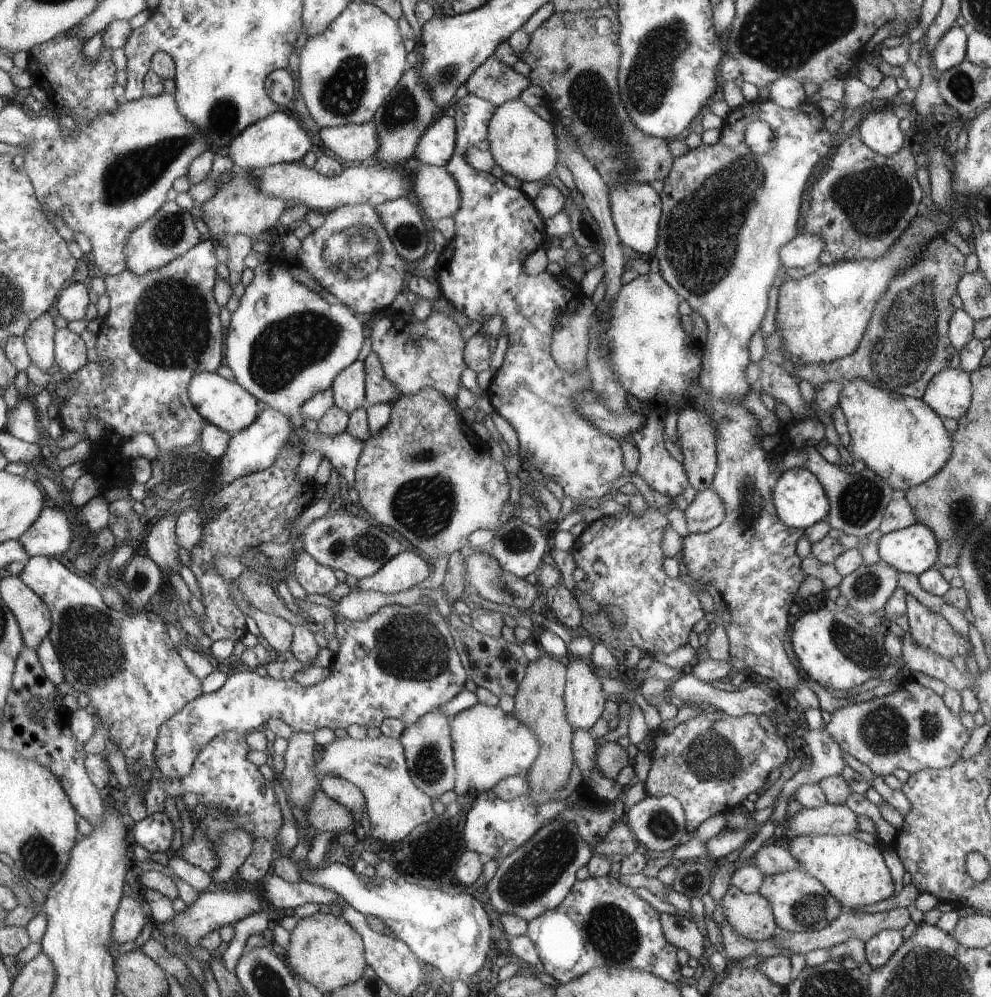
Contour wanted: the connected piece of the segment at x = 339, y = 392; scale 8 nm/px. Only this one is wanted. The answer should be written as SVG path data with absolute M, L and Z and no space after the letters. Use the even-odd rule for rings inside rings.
M353 362L344 369L334 384L331 385L334 392L334 402L338 408L342 408L346 414L350 414L356 408L367 404L365 397L364 363Z

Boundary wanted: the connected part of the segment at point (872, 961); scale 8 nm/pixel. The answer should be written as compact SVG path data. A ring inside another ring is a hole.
M882 930L865 942L866 960L873 968L884 966L904 942L901 930Z

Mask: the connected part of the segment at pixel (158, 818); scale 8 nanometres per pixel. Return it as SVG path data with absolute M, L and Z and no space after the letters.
M164 811L145 816L136 823L132 831L135 845L140 845L150 854L154 854L170 849L176 834L176 826Z

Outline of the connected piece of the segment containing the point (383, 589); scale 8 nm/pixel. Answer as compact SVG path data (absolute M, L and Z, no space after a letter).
M402 550L380 570L358 581L361 591L378 591L387 595L412 589L430 576L430 566L412 550Z

